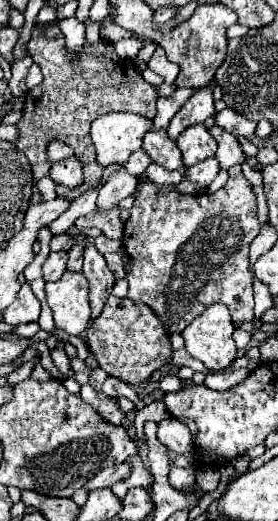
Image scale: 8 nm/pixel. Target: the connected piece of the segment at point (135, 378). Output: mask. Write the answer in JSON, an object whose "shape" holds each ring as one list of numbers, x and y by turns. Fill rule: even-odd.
{"shape":[[112,295,108,297,100,317,86,329,86,341,100,367,108,375,118,377,128,385,140,385,156,369,164,367,172,357,172,347,168,335,164,333,164,325,160,325,152,309,140,301,118,299]]}

